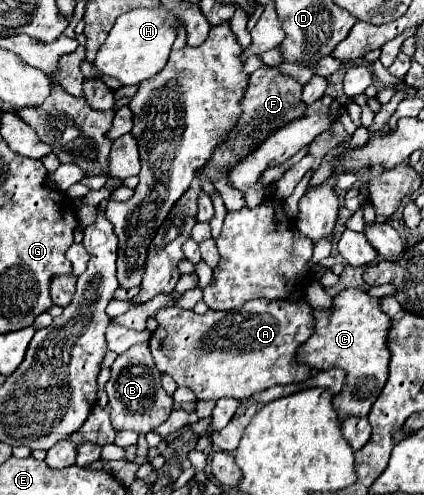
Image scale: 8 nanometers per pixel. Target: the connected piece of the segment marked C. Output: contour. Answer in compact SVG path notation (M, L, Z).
M344 289L334 297L330 309L312 309L314 333L296 351L296 361L308 365L312 371L324 371L340 367L346 371L344 389L334 395L332 405L338 411L340 423L348 417L366 417L372 403L380 395L388 379L388 317L378 305L378 299L368 297L360 289Z

